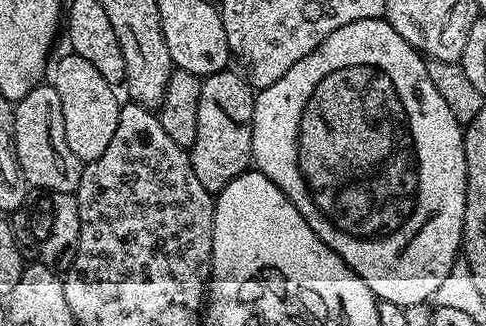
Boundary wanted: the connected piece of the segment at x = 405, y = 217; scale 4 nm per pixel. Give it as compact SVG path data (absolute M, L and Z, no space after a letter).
M374 17L361 19L357 23L349 23L329 39L325 39L312 53L305 55L277 83L258 90L255 93L253 107L253 147L251 160L254 168L263 173L279 188L282 193L301 211L301 215L313 227L313 231L347 266L356 273L373 291L379 301L397 303L404 307L419 305L422 301L430 302L445 277L454 267L461 253L463 244L463 220L465 219L465 203L467 202L467 164L465 163L465 147L463 146L464 126L455 118L453 111L445 99L441 99L441 91L433 87L433 79L429 79L427 61L422 53L410 45L386 20Z

